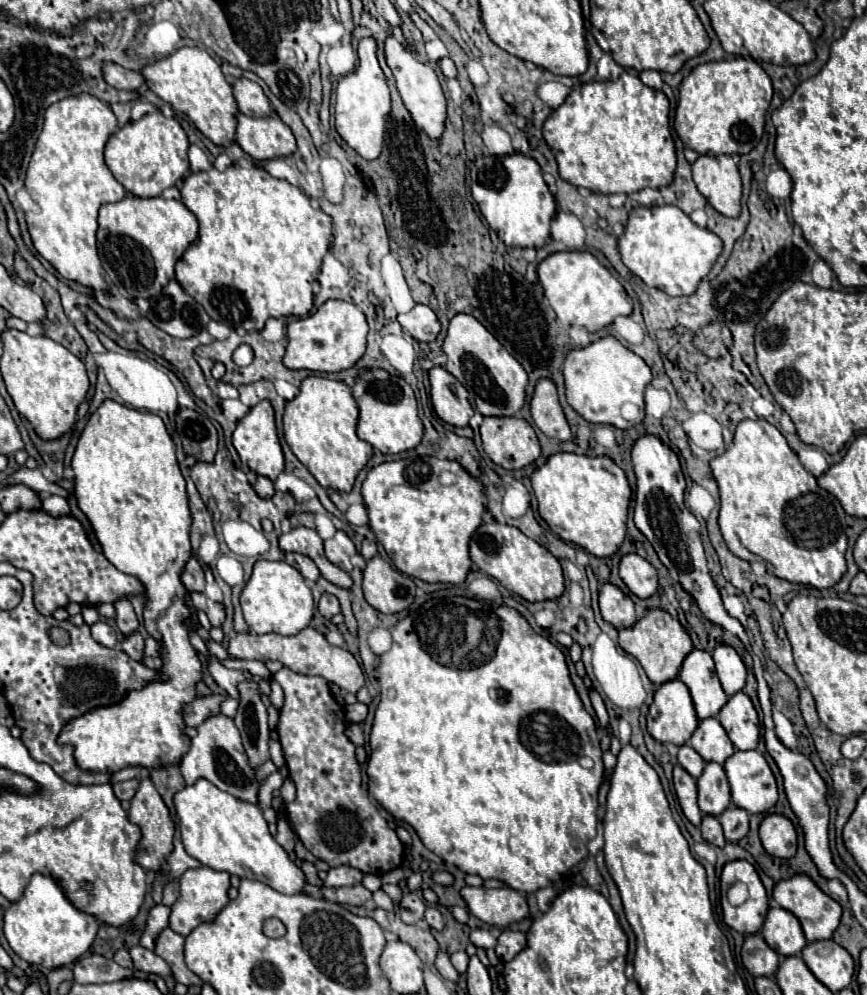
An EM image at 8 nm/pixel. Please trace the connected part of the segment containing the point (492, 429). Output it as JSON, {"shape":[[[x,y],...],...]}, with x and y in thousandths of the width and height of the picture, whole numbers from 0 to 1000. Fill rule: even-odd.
{"shape":[[[559,418],[555,440],[562,458],[585,472],[603,470],[624,456],[619,436],[606,420]]]}

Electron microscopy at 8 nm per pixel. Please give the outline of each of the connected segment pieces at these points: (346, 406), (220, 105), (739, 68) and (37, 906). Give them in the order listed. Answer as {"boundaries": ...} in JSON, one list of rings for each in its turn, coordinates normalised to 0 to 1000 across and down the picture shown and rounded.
{"boundaries":[[[[354,378],[345,388],[345,396],[329,408],[326,436],[336,454],[373,490],[405,494],[412,476],[430,458],[428,446],[412,438],[412,424],[414,408],[398,384]]],[[[206,48],[204,52],[200,52],[193,58],[179,60],[176,64],[167,66],[163,70],[163,74],[167,76],[170,86],[190,103],[195,103],[200,107],[200,111],[216,115],[223,125],[230,129],[230,133],[234,137],[239,137],[248,147],[266,147],[271,143],[271,113],[276,113],[273,105],[271,105],[271,96],[269,96],[269,86],[262,82],[262,78],[257,76],[253,64],[234,50],[234,48]]],[[[866,58],[815,62],[797,70],[783,90],[776,129],[785,143],[804,155],[864,155],[878,141],[892,86],[882,70]]],[[[38,878],[27,903],[15,907],[3,921],[3,939],[13,955],[33,969],[52,971],[57,975],[84,969],[96,961],[110,945],[112,935],[114,927],[91,917],[70,896],[68,888],[50,878]]]]}

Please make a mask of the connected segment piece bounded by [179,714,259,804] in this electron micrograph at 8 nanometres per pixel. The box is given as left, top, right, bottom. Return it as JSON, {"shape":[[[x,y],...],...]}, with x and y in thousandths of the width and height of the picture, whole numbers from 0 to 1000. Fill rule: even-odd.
{"shape":[[[257,718],[239,722],[227,732],[227,740],[220,744],[220,752],[211,760],[206,772],[209,772],[209,778],[216,788],[225,788],[225,784],[230,784],[230,782],[246,786],[246,780],[253,780],[253,788],[250,788],[253,794],[266,796],[266,800],[271,800],[273,804],[285,804],[290,808],[299,808],[296,774],[290,772],[290,768],[285,768],[285,758],[280,756],[278,738],[271,732],[269,724]]]}

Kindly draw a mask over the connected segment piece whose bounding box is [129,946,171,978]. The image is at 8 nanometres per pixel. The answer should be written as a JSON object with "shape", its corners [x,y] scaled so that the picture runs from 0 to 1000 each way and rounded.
{"shape":[[[153,951],[149,955],[151,963],[153,963],[153,969],[156,969],[156,975],[165,975],[165,977],[174,977],[174,979],[183,979],[188,983],[197,981],[197,973],[195,969],[183,963],[179,957],[165,953],[165,951]]]}

